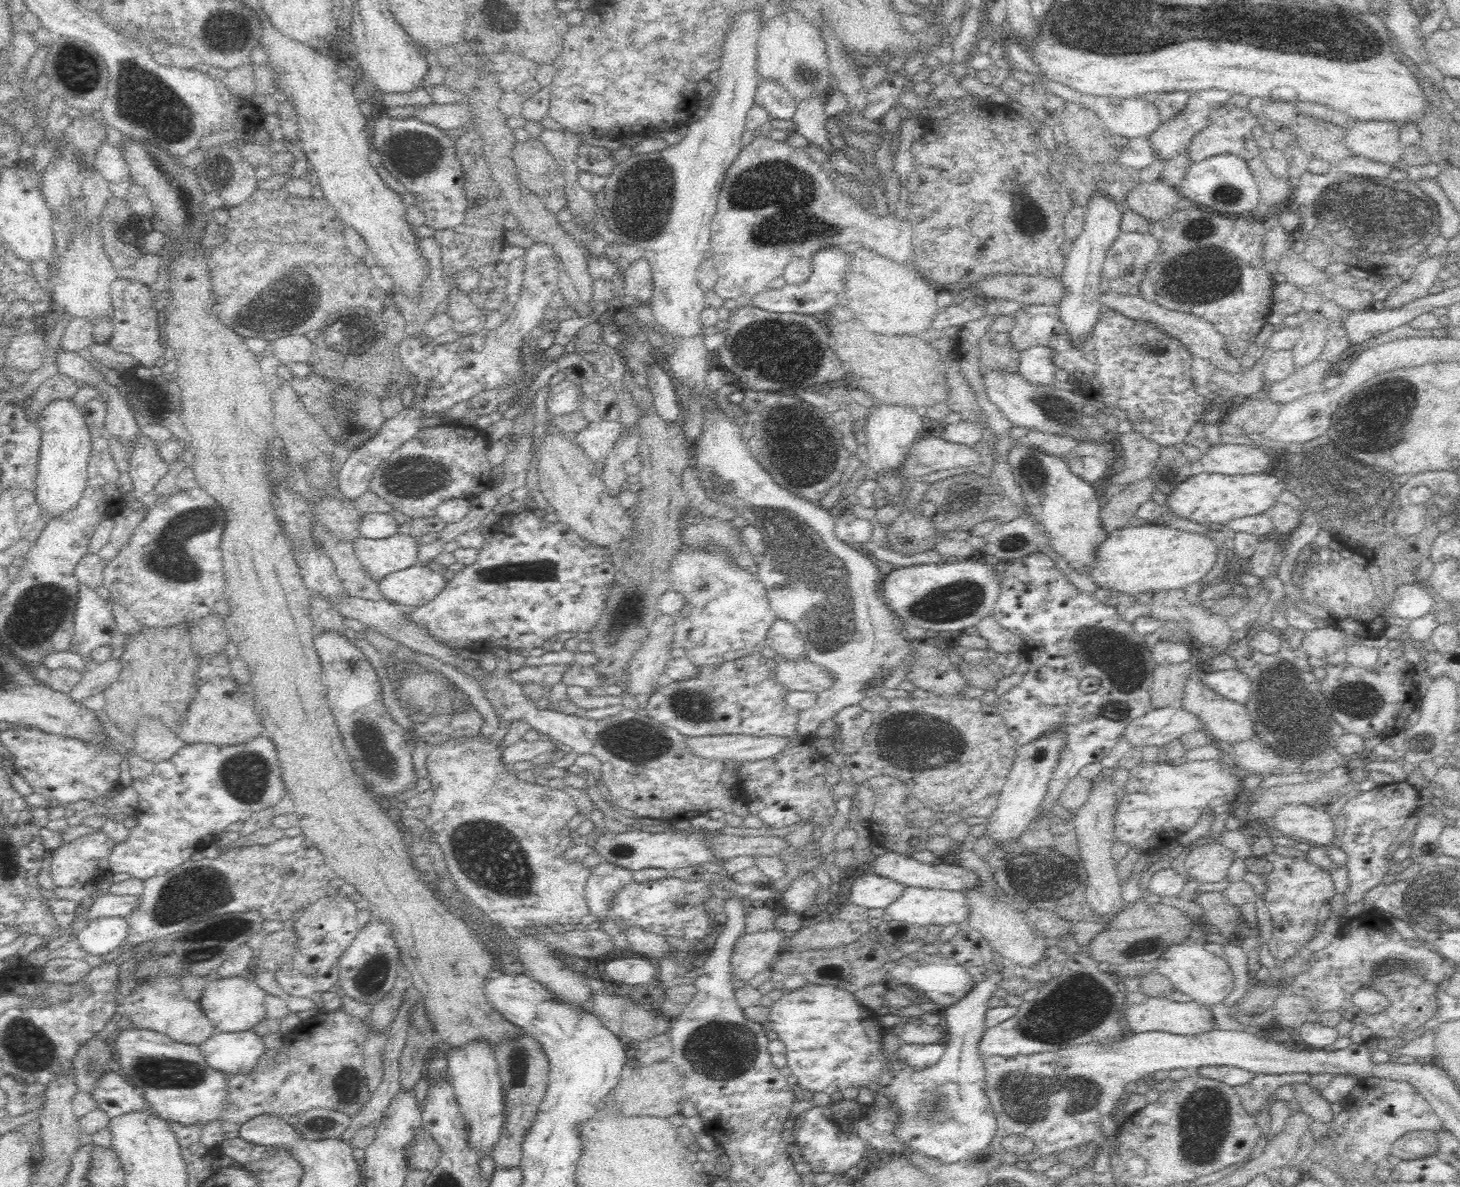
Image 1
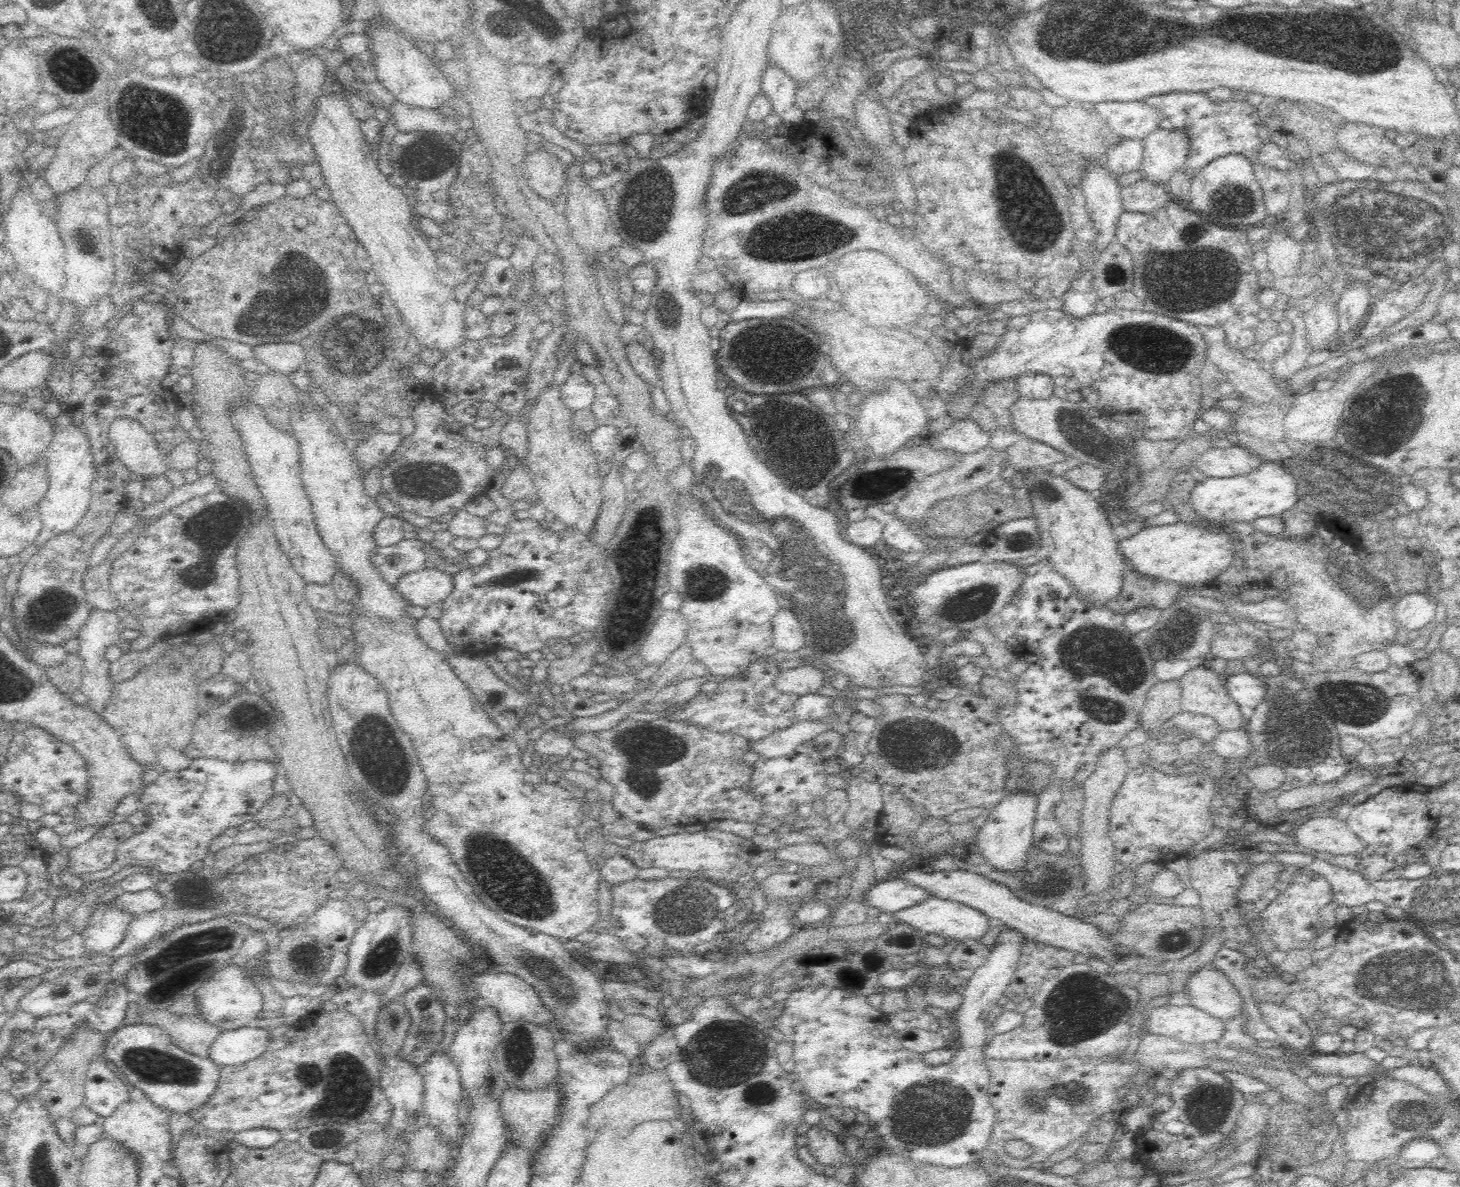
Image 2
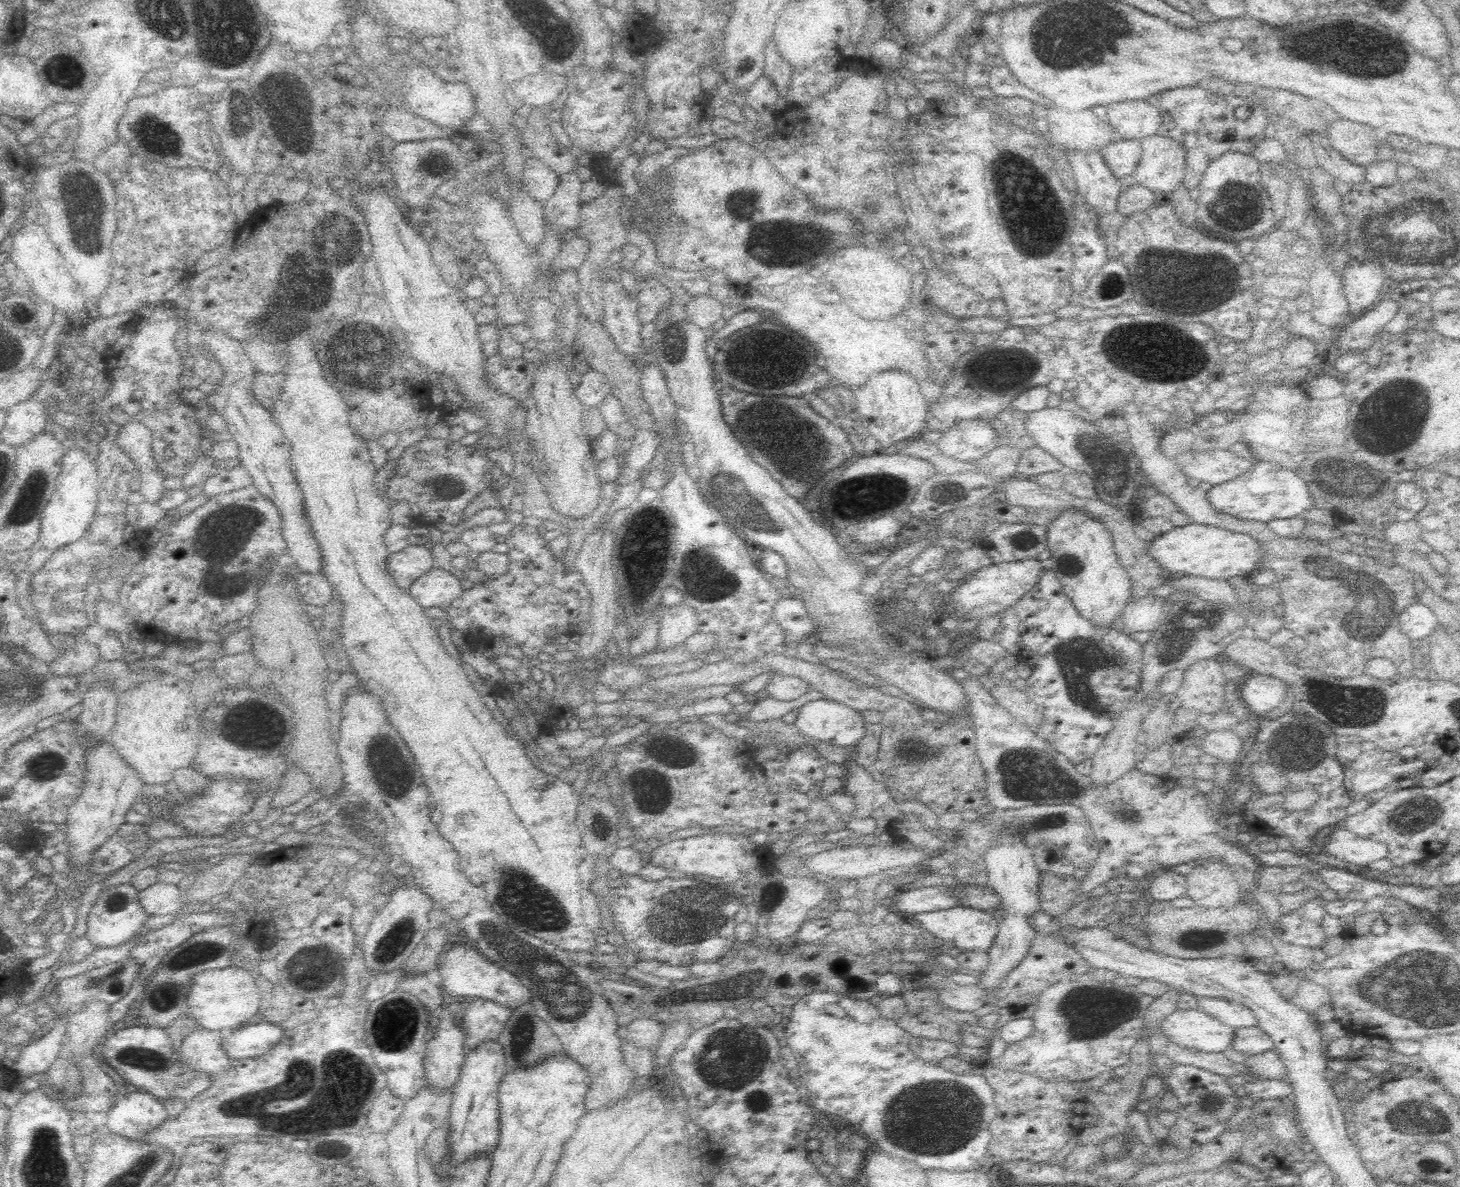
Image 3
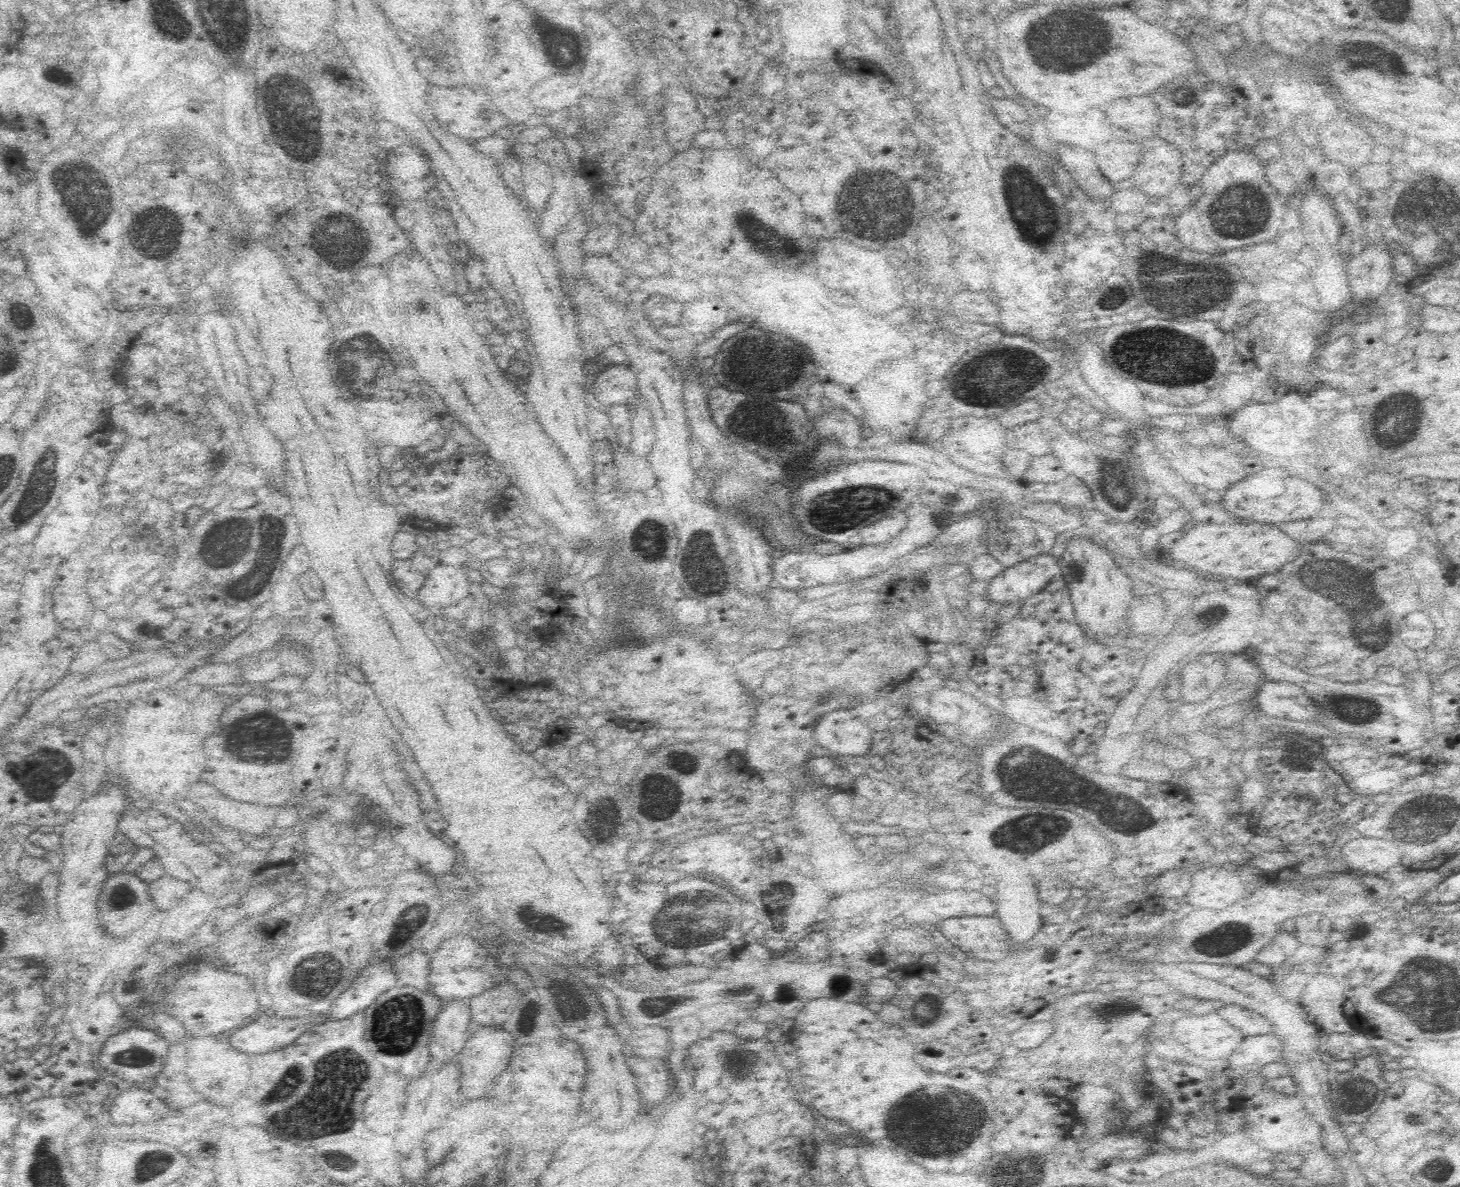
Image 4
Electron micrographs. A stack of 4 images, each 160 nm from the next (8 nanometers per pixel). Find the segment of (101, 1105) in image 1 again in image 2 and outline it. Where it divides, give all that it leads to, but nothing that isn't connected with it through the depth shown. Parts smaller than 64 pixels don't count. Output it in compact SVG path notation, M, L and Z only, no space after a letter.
M95 1057L86 1070L85 1098L83 1105L101 1118L110 1116L122 1102L129 1100L131 1088L108 1068L106 1062Z

